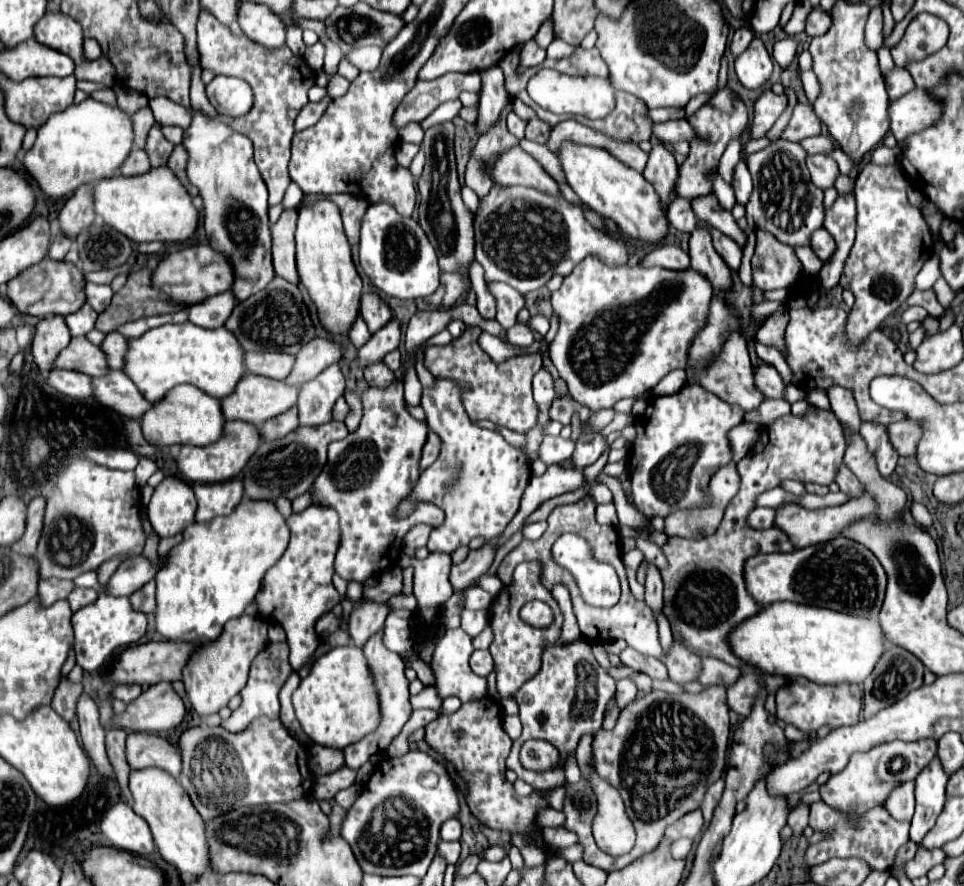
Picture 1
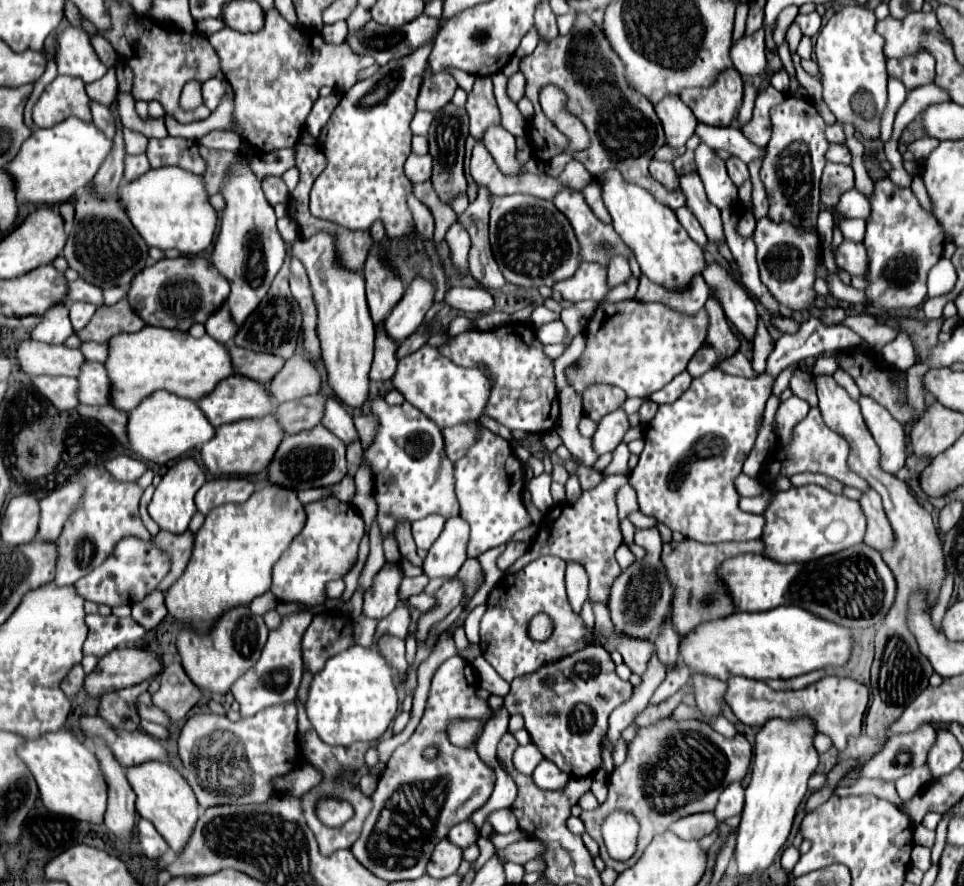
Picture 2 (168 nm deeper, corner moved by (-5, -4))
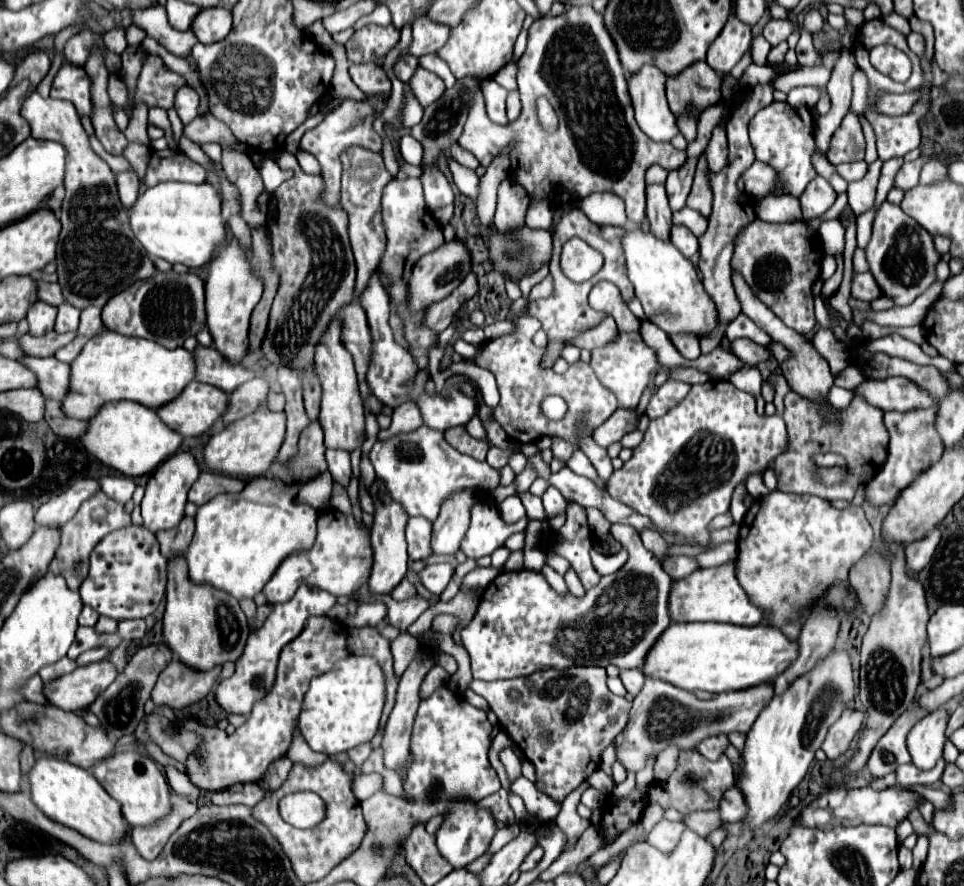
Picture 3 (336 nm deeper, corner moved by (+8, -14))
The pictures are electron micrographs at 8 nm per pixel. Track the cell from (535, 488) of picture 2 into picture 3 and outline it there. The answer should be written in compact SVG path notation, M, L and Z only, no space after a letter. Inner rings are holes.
M529 490L527 492L521 492L519 494L525 510L527 510L527 516L531 516L533 520L543 520L545 512L543 512L543 504L541 504L541 498L539 496L533 496Z

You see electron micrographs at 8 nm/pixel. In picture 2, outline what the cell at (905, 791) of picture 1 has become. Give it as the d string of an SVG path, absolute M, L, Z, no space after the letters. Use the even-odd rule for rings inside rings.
M924 764L920 768L914 768L910 774L902 776L898 782L896 782L896 790L898 790L898 796L902 800L910 800L912 796L916 796L924 784L928 784L932 780L932 772L930 768Z

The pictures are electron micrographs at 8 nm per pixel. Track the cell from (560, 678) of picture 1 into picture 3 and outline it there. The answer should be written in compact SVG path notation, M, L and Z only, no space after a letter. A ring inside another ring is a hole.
M571 666L563 670L547 668L547 670L539 670L531 676L515 678L515 680L495 680L495 682L471 680L471 690L489 702L489 706L499 718L499 726L513 738L513 742L519 746L523 756L535 764L539 790L559 802L569 792L573 792L581 782L585 782L591 772L597 770L601 752L623 730L623 724L627 724L627 716L631 710L631 702L627 698L615 696L607 688L605 668L601 666ZM511 688L519 690L521 694L517 702L509 698Z

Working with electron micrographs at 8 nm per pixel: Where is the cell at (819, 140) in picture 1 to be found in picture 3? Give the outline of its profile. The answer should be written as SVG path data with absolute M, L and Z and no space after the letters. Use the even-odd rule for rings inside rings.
M861 160L861 162L845 162L845 164L839 164L839 166L835 166L837 168L837 172L839 172L839 176L841 178L845 178L847 182L853 182L853 180L861 180L863 176L865 176L865 162Z

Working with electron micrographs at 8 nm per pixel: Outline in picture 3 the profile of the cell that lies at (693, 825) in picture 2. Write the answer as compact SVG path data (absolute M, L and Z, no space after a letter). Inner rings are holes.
M663 818L655 824L655 828L647 834L647 842L663 852L673 852L673 848L679 844L679 836L687 830L683 822L671 822Z

